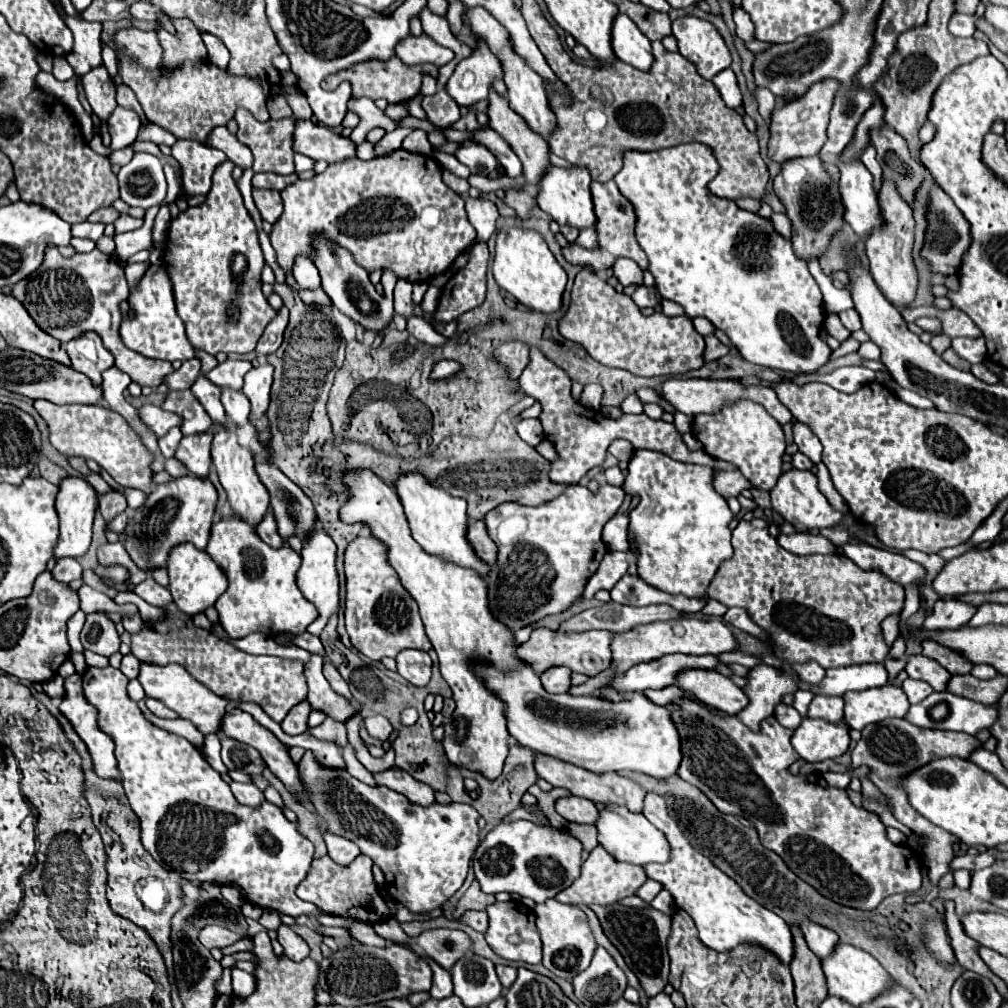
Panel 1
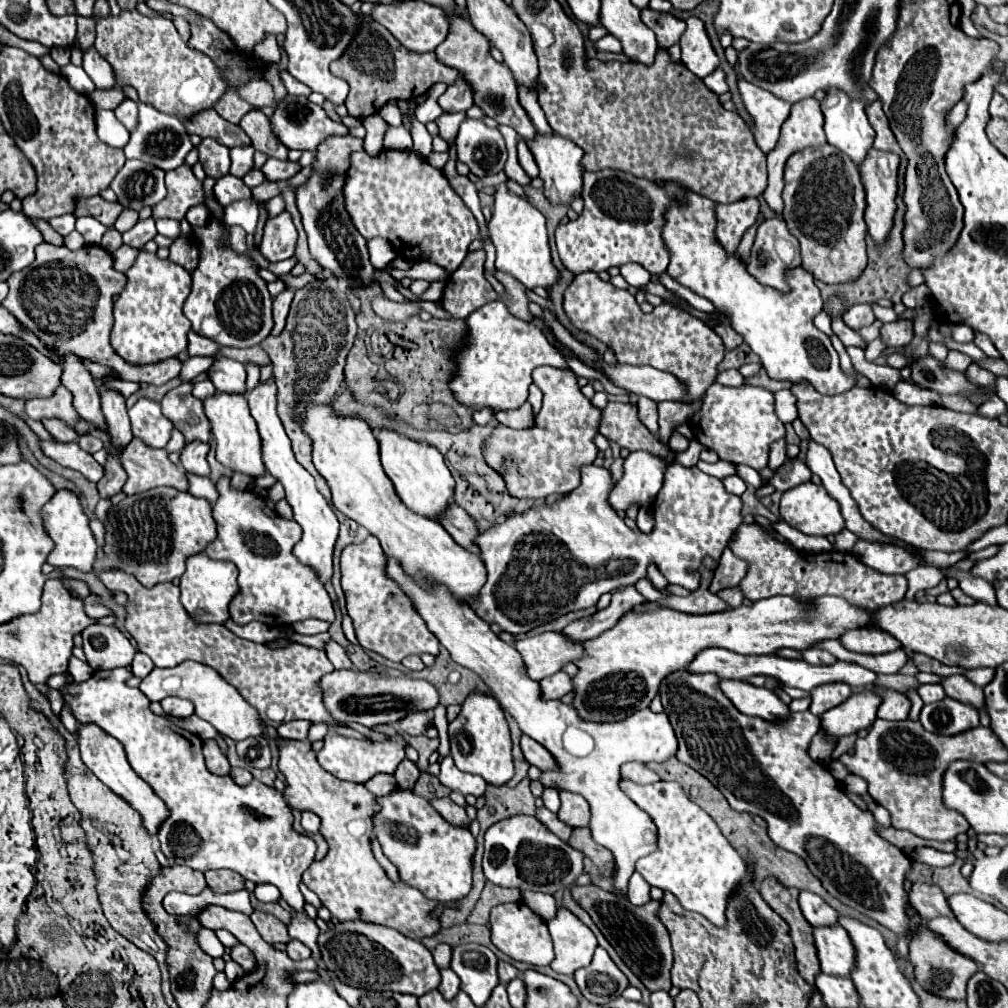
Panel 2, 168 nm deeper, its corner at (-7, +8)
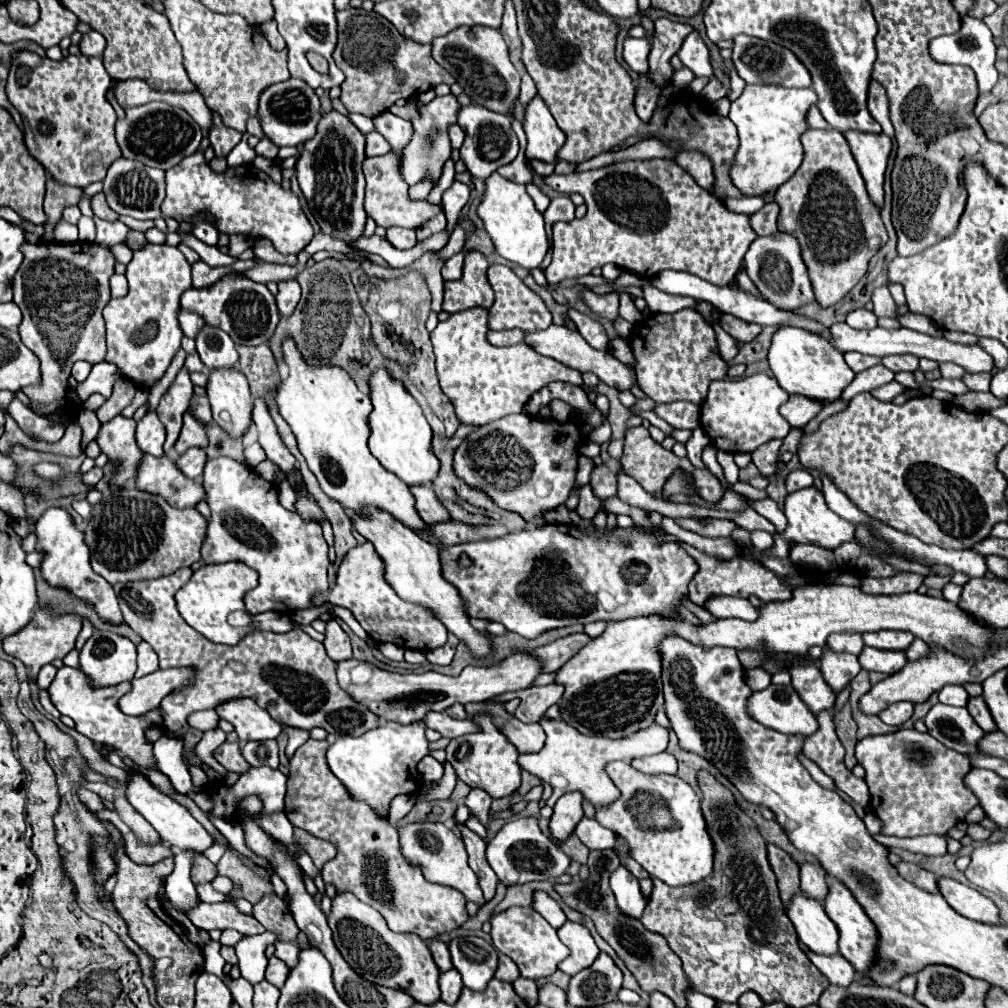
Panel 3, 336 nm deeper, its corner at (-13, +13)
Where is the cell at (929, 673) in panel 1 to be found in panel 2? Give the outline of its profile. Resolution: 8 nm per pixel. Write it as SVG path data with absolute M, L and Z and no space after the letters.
M963 675L943 677L943 689L955 701L961 701L965 705L973 705L977 711L983 709L983 689L969 683Z

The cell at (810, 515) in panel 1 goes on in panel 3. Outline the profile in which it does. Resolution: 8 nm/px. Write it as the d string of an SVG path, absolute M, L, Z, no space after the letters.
M815 486L791 492L785 498L785 510L783 512L787 516L787 528L783 532L783 538L787 542L807 542L807 544L815 544L815 546L833 550L839 544L853 540L853 536L855 536L855 528L851 528L851 524L847 524L847 520L837 516L827 506L827 502L823 500L823 492L817 490Z

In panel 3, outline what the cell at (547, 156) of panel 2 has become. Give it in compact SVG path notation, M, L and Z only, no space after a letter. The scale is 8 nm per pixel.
M539 96L533 98L531 104L527 106L523 128L527 134L525 156L529 160L537 158L543 162L557 162L557 154L565 144L567 136L557 126L555 118L551 116L551 112L547 110L545 102Z

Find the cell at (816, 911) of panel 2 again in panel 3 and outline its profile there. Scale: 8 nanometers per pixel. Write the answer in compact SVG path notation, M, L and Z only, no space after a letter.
M803 864L801 866L801 892L817 902L823 902L829 894L829 886L827 886L827 878L823 868L815 866L815 864Z

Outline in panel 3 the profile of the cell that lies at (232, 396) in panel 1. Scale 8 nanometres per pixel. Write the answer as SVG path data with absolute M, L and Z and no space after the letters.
M205 326L197 336L197 352L209 370L237 368L239 354L233 340L215 326Z

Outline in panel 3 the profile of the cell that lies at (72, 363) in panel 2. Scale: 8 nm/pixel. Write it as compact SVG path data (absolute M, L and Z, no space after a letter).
M115 416L103 422L97 434L99 448L109 456L109 460L119 460L121 468L115 472L111 484L123 486L135 476L135 468L141 460L141 450L135 444L135 420L125 416Z

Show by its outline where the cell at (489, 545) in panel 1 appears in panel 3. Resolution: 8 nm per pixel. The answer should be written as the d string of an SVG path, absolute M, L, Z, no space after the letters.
M419 486L419 488L411 488L415 500L417 500L417 508L419 514L429 522L429 524L441 524L441 522L451 522L451 514L449 510L443 506L443 502L437 498L433 486Z

